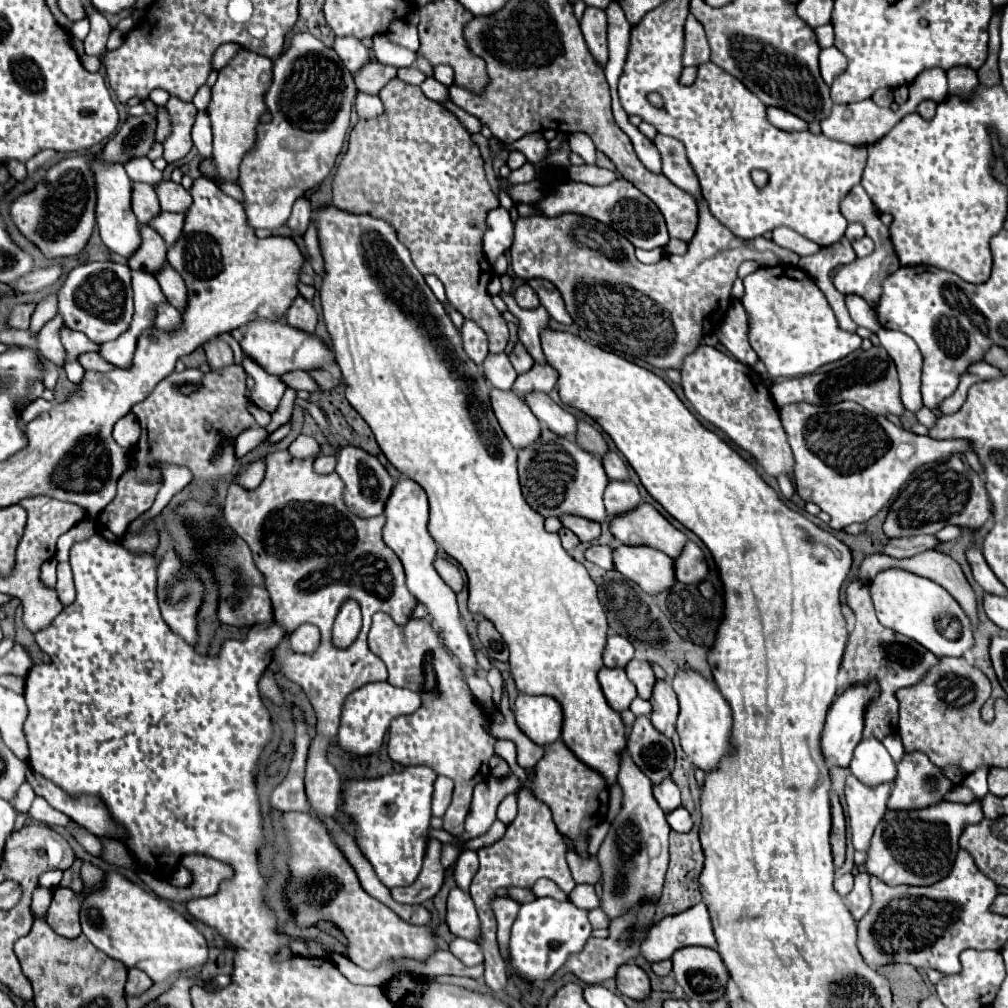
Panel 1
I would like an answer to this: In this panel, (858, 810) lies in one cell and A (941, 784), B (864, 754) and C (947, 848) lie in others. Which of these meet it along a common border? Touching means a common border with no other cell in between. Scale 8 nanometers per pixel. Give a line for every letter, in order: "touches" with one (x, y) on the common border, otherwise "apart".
A: touches (889, 798)
B: touches (867, 785)
C: touches (875, 829)

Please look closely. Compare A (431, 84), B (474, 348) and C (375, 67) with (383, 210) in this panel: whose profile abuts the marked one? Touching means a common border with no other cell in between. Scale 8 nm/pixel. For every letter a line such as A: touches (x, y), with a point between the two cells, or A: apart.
A: touches (429, 97)
B: touches (483, 330)
C: touches (386, 84)

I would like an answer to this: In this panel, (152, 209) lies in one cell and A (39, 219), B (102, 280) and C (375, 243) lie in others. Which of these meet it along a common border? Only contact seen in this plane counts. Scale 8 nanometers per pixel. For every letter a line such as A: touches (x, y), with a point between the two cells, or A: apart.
A: apart
B: apart
C: apart

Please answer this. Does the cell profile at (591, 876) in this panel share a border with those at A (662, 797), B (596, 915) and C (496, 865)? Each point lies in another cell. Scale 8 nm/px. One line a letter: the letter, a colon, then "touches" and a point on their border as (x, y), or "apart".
A: apart
B: apart
C: touches (568, 866)

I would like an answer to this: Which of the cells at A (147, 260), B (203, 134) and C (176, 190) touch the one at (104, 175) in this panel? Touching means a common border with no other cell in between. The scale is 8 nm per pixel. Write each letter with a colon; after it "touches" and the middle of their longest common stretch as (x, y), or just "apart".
A: touches (141, 243)
B: apart
C: apart

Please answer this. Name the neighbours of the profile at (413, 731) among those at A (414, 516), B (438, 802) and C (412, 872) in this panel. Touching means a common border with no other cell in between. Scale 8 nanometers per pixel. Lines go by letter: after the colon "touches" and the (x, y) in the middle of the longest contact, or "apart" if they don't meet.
A: touches (444, 644)
B: touches (452, 791)
C: touches (425, 766)

